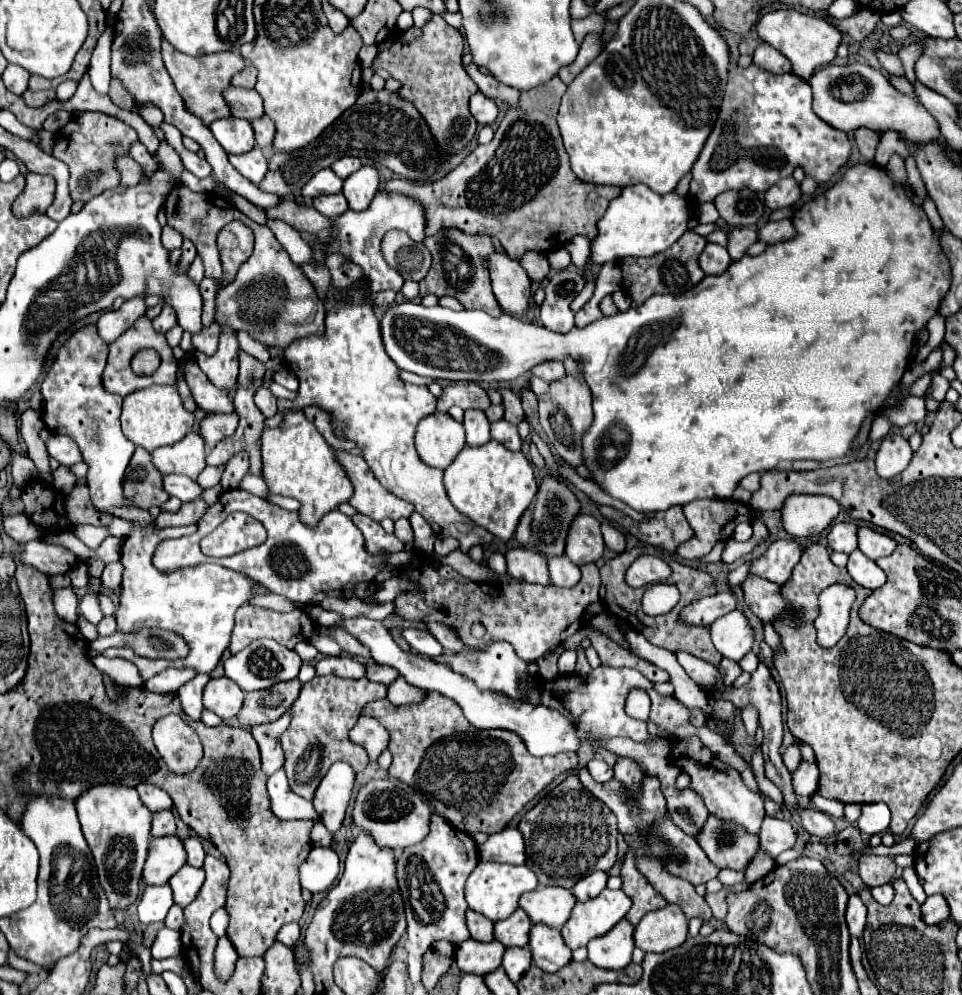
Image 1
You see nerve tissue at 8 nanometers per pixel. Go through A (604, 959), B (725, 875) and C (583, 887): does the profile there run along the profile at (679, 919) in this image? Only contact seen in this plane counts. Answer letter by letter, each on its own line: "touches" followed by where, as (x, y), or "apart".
A: touches (633, 936)
B: apart
C: apart

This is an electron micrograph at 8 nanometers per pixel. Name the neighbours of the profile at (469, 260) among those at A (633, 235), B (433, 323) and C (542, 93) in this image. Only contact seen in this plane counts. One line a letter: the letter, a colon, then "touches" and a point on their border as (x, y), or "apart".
A: apart
B: touches (484, 311)
C: touches (461, 230)

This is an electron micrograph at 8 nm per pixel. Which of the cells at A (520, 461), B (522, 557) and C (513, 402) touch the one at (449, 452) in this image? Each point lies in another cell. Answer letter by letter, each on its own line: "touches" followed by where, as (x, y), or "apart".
A: touches (455, 457)
B: apart
C: apart

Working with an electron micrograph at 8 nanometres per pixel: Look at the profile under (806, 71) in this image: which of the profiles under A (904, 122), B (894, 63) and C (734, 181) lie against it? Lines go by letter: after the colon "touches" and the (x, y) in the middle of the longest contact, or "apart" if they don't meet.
A: touches (818, 69)
B: apart
C: touches (799, 76)

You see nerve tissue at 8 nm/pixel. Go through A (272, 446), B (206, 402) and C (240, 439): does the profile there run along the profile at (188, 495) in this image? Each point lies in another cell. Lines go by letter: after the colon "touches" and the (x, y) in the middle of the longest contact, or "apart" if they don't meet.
A: apart
B: apart
C: apart

